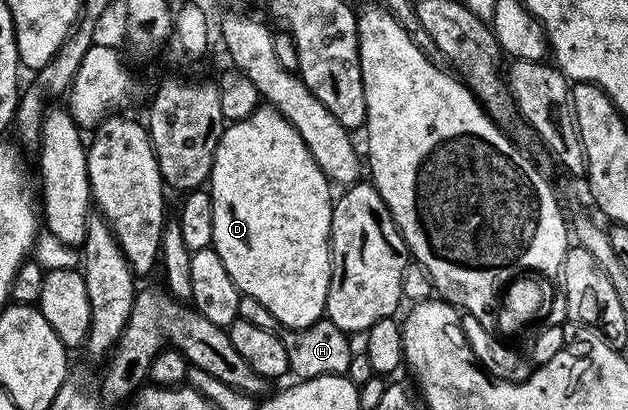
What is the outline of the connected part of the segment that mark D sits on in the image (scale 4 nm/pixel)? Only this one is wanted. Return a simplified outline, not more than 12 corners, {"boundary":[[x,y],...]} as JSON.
{"boundary":[[270,105],[230,122],[211,243],[287,331],[324,320],[332,182]]}

